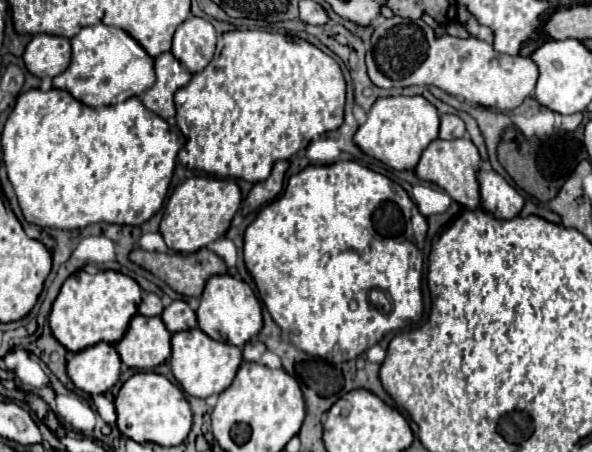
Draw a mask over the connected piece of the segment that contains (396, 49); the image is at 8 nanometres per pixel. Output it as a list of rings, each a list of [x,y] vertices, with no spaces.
[[[393,17],[379,23],[371,37],[371,51],[367,53],[367,69],[369,77],[377,87],[409,87],[409,85],[433,85],[443,89],[449,95],[463,97],[469,103],[491,107],[497,111],[511,111],[523,103],[525,97],[529,97],[537,83],[537,63],[531,57],[509,57],[503,53],[497,53],[489,43],[481,39],[459,39],[459,37],[435,37],[433,29],[423,19],[403,19]]]

